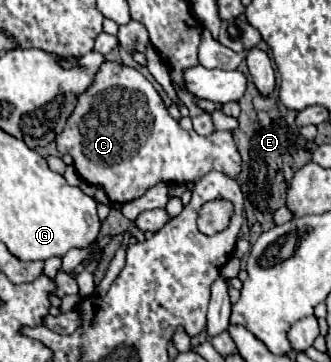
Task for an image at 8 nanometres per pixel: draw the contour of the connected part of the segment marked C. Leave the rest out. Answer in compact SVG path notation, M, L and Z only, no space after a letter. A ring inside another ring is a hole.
M103 62L91 86L77 96L65 128L55 136L57 150L73 158L77 174L89 184L101 184L113 202L125 204L141 198L159 182L189 184L211 170L229 178L241 172L241 156L233 134L215 130L209 136L183 130L167 112L159 92L135 68L119 62Z

